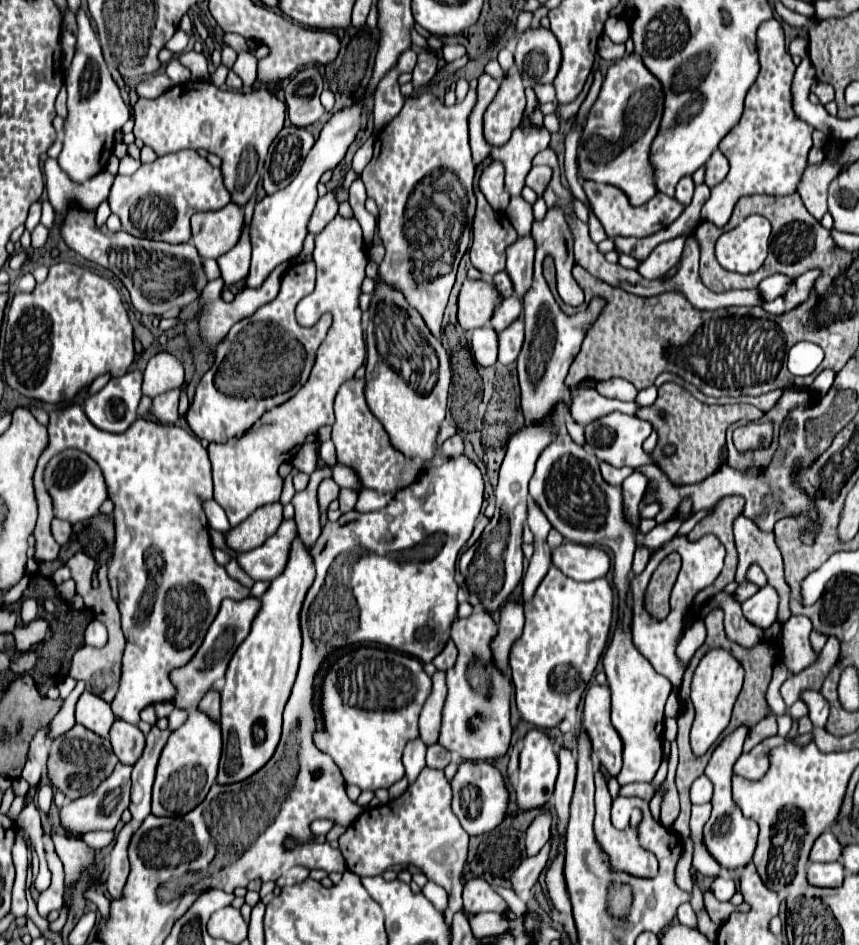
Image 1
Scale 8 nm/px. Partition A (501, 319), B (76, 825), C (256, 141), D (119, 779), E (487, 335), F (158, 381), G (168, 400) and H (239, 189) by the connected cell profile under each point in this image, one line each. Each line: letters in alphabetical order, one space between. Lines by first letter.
A
B D
C H
E
F
G

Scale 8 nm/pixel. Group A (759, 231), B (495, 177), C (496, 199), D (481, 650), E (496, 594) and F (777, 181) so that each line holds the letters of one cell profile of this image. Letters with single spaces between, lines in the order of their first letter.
A
B C
D
E
F

